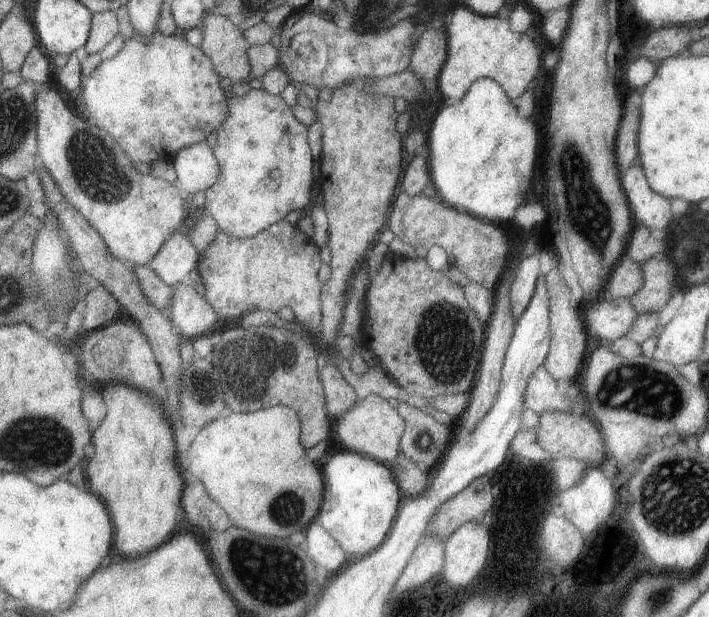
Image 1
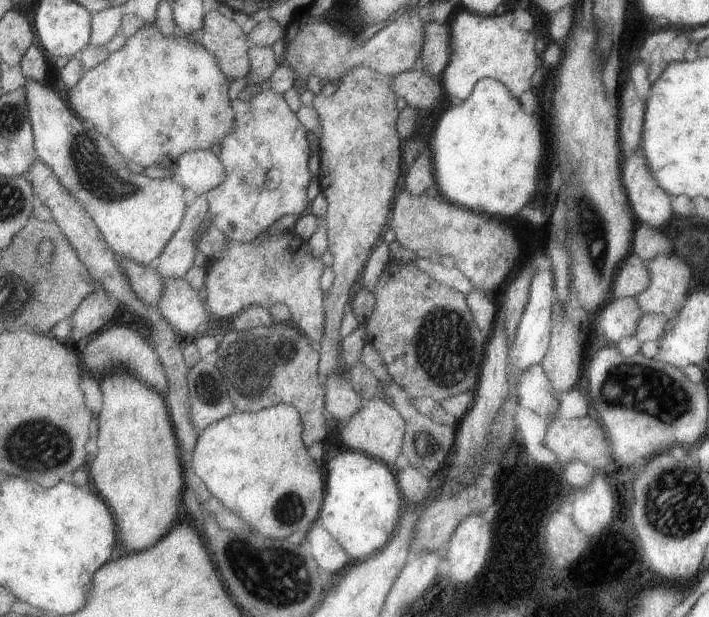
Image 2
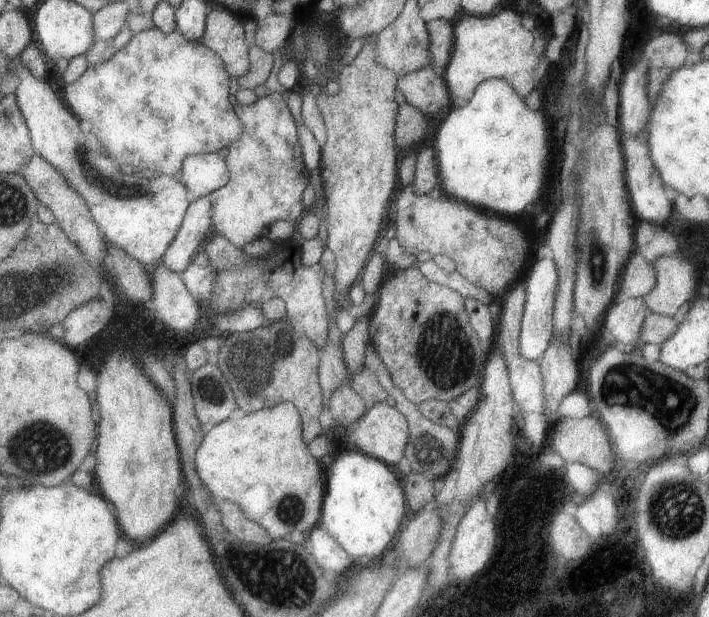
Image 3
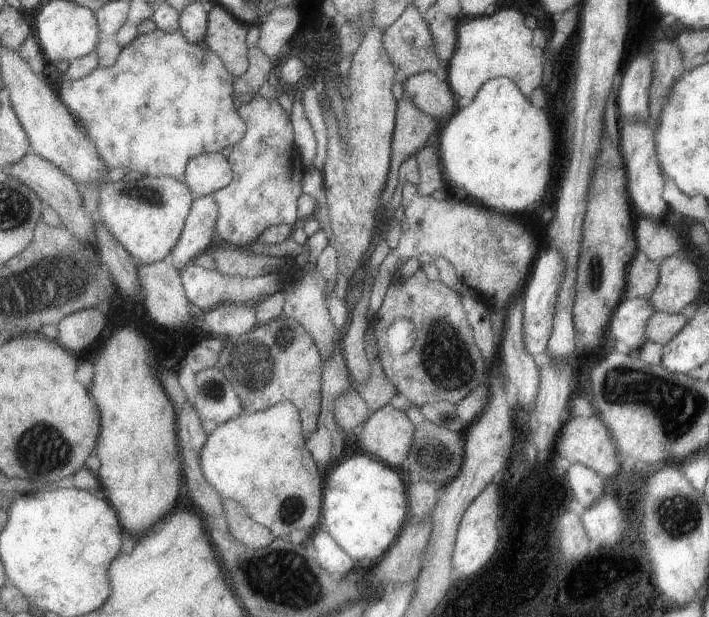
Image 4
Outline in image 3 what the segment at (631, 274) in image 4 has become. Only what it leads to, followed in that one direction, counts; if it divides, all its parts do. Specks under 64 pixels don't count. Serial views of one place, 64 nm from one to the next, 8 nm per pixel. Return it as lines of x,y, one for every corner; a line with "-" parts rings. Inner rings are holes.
633,252
621,270
615,298
641,298
645,292
653,288
653,284
655,276
651,264

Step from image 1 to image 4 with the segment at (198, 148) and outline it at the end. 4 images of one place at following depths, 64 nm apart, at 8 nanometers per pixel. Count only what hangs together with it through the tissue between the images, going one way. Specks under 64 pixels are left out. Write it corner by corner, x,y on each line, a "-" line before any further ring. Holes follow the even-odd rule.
201,154
187,160
185,184
195,198
209,196
225,188
233,178
227,154

